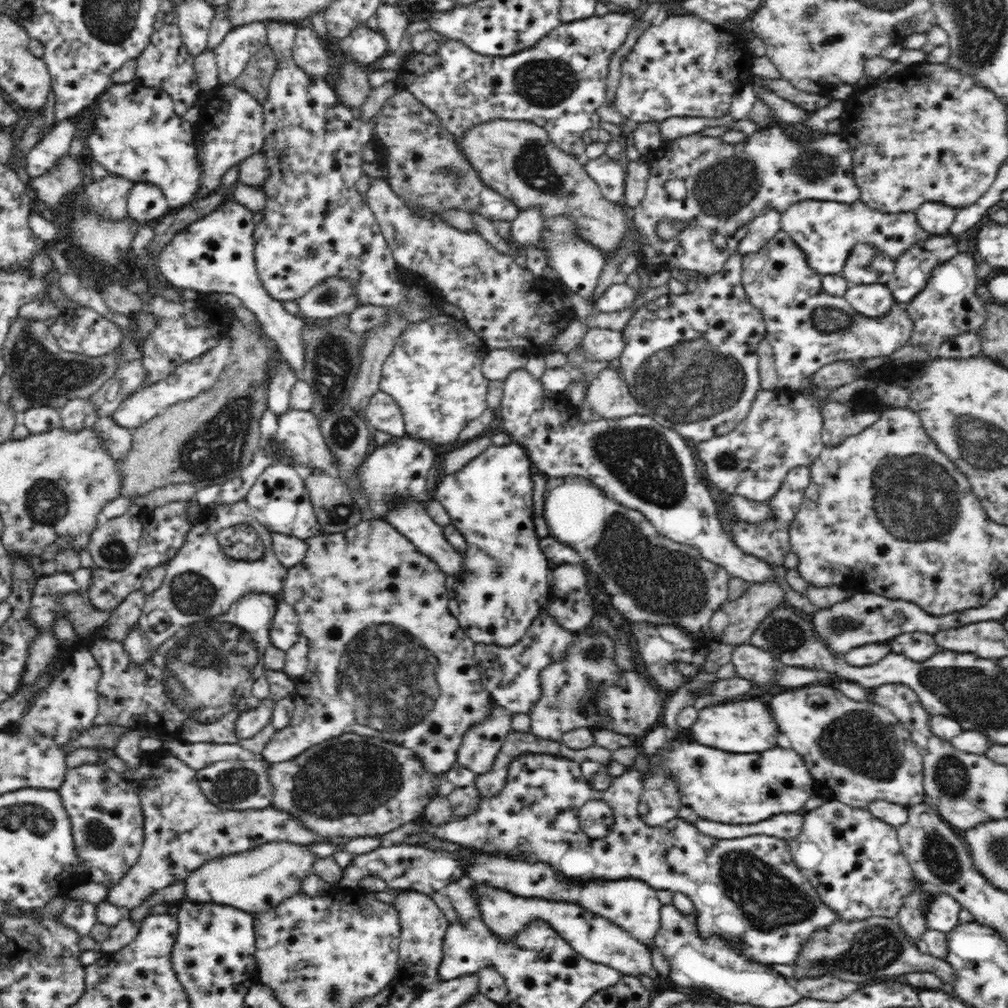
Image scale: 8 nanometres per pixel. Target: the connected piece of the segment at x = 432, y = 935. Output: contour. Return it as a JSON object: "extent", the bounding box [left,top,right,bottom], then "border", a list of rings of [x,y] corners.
{"extent":[392,889,448,996],"border":[[[407,889],[402,892],[400,890],[400,894],[392,905],[397,910],[401,926],[397,969],[399,992],[407,995],[411,990],[417,996],[422,992],[434,990],[434,987],[446,982],[438,979],[438,969],[443,956],[443,940],[448,926],[446,917],[432,901],[431,895],[419,893],[415,889]]]}

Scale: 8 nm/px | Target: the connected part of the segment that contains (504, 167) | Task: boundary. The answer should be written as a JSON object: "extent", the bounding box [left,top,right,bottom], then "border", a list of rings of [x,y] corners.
{"extent":[455,120,626,254],"border":[[[493,120],[481,125],[473,125],[460,137],[455,137],[458,150],[462,152],[472,166],[477,170],[480,178],[502,196],[509,198],[518,207],[524,209],[540,209],[542,220],[560,217],[567,214],[575,221],[578,236],[588,243],[595,244],[599,249],[610,254],[616,254],[626,238],[626,206],[620,206],[613,201],[606,200],[598,183],[588,174],[583,159],[574,154],[567,154],[552,142],[547,130],[540,125],[523,120]]]}

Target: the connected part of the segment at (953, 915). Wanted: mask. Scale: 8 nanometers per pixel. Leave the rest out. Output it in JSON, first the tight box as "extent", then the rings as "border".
{"extent":[925,893,963,934],"border":[[[948,893],[933,894],[925,902],[927,927],[948,934],[960,922],[959,914],[963,906]]]}

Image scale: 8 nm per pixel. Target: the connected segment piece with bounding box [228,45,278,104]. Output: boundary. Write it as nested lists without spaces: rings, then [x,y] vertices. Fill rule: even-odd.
[[[266,45],[248,61],[240,77],[228,85],[244,89],[262,104],[267,99],[269,83],[277,70],[278,58],[274,50]]]

